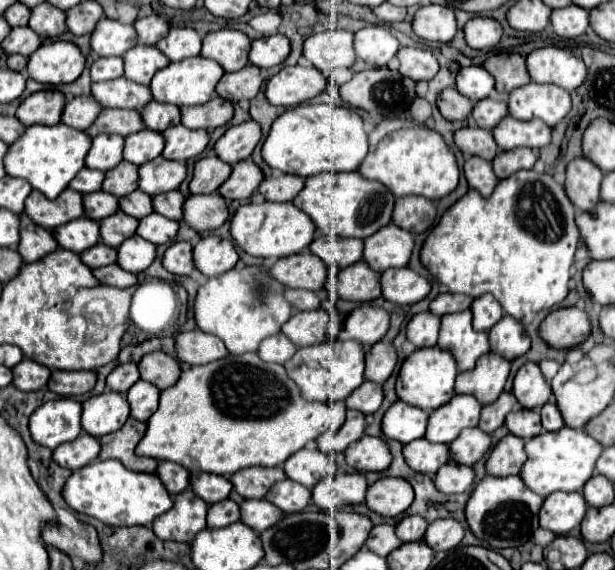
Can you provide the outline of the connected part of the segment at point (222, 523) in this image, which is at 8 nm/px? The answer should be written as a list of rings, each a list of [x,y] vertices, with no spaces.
[[[232,499],[212,503],[208,509],[208,527],[226,527],[240,521],[240,505]]]

